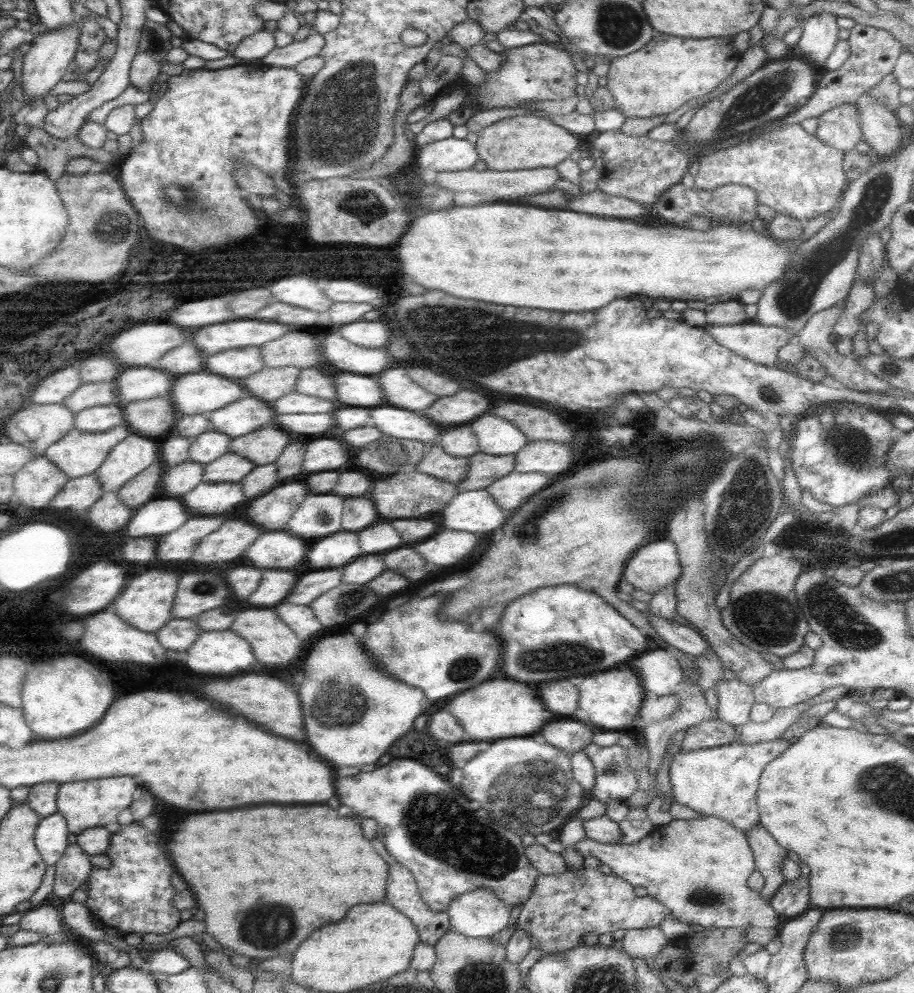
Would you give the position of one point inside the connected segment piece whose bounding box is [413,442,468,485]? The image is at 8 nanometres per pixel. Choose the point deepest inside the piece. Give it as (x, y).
(436, 463)

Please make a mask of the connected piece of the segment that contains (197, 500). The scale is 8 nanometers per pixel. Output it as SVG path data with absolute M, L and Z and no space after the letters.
M201 481L193 490L180 497L189 514L223 514L243 502L239 483L210 483Z

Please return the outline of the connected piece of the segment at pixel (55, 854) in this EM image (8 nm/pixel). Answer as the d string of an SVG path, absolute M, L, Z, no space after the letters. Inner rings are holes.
M57 812L36 823L33 842L47 868L54 866L67 848L67 835L65 819Z

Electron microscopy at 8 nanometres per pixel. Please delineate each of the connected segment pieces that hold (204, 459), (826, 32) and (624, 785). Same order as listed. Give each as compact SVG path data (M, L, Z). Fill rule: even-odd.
M203 432L190 439L187 460L202 465L209 464L228 452L227 448L231 440L231 437L221 432Z
M819 13L802 22L801 34L795 45L803 59L807 59L806 62L815 68L823 68L838 40L837 31L840 28L835 18L831 13Z
M591 743L582 751L594 768L594 783L589 796L601 804L627 800L637 786L637 779L627 763L625 749L616 744L601 747Z

